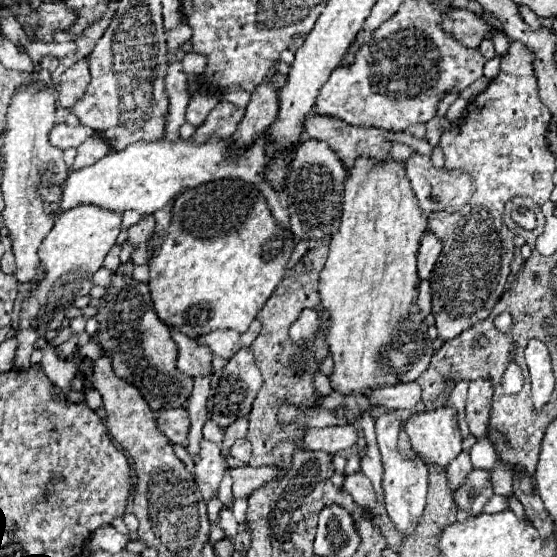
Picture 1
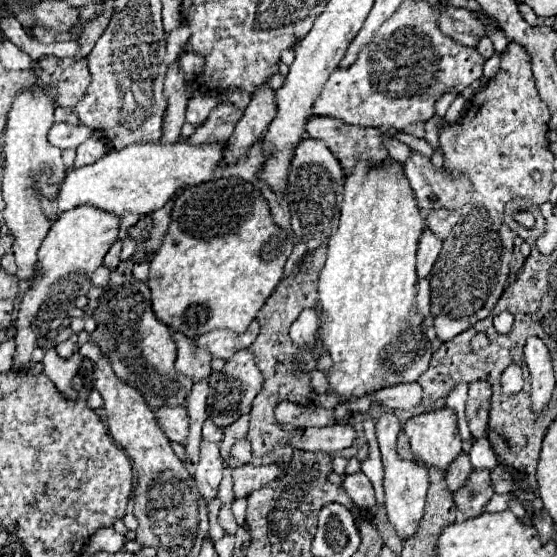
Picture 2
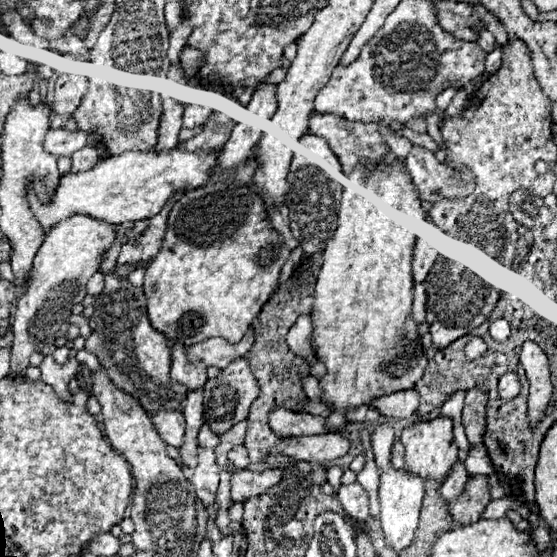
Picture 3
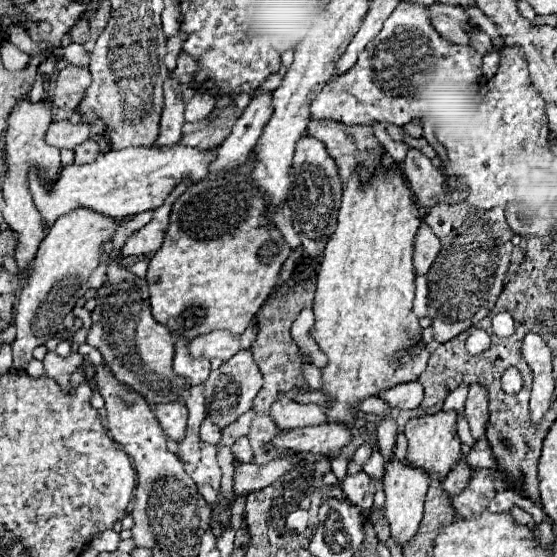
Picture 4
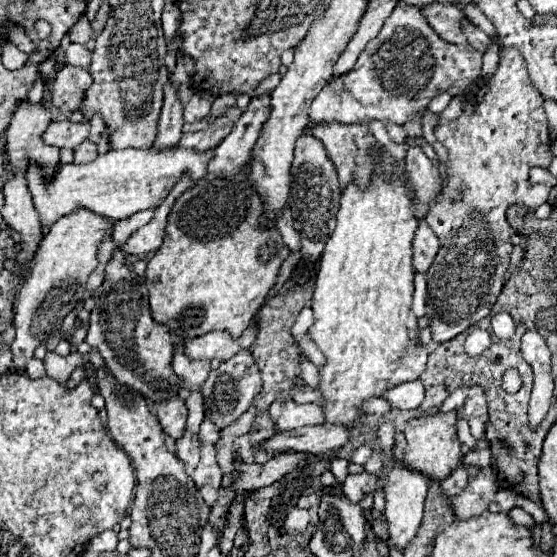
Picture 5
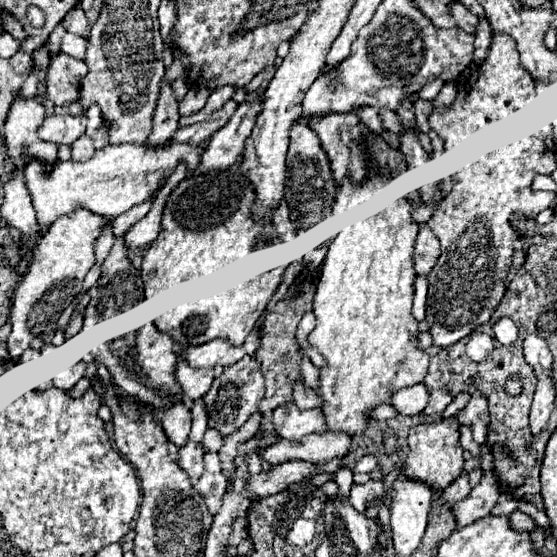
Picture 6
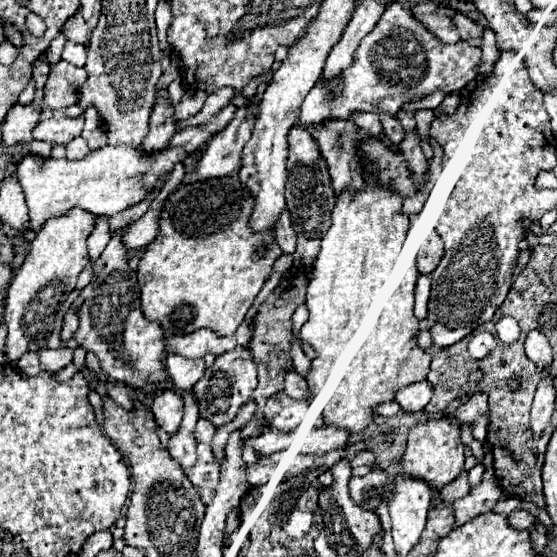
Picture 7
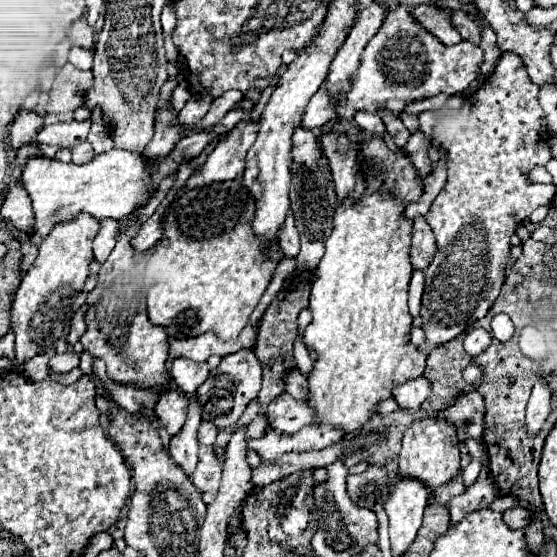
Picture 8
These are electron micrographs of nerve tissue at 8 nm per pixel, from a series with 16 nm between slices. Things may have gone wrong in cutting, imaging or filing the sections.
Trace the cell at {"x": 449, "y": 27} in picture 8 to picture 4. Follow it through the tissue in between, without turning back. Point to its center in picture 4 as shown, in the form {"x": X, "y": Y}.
{"x": 452, "y": 21}

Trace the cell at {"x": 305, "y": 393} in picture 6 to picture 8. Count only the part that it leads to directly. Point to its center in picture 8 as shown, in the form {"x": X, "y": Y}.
{"x": 297, "y": 387}

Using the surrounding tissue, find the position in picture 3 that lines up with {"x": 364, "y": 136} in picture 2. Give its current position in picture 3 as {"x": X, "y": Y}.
{"x": 366, "y": 132}

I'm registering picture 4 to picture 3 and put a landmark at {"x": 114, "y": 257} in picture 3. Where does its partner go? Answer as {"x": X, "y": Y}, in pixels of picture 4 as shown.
{"x": 118, "y": 250}

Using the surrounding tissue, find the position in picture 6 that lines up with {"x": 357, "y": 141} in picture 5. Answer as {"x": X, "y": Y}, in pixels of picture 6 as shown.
{"x": 352, "y": 131}

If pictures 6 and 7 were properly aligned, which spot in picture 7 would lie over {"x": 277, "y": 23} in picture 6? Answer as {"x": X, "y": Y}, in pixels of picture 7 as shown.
{"x": 275, "y": 27}

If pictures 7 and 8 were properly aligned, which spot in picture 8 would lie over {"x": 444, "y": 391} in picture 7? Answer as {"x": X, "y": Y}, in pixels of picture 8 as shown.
{"x": 440, "y": 389}

